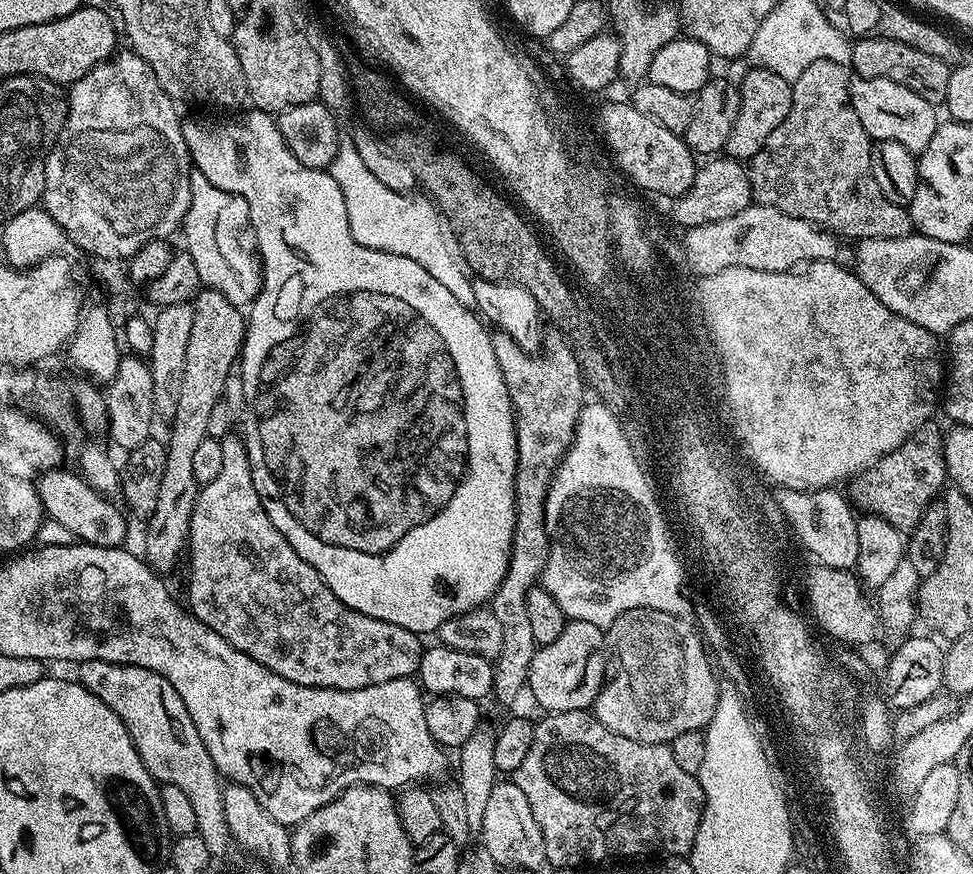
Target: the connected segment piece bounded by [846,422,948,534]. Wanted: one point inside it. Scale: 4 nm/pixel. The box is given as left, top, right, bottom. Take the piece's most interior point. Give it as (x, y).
(899, 487)

